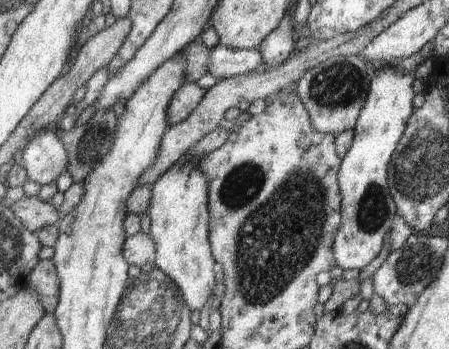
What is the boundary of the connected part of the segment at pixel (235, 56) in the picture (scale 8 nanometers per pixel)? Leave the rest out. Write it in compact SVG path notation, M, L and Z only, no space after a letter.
M220 44L210 49L208 72L218 80L260 70L264 62L256 49L232 50Z

